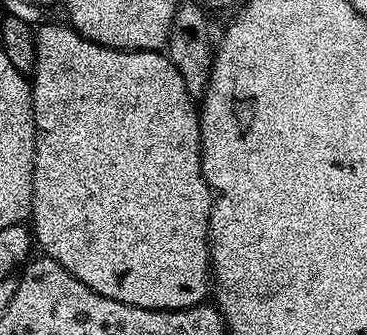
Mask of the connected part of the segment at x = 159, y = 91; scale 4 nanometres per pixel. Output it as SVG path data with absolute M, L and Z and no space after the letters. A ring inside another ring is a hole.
M68 23L45 24L36 29L35 66L31 73L31 91L33 94L33 127L37 130L37 149L33 155L33 206L31 209L31 231L35 237L38 249L42 248L44 255L50 260L59 262L79 282L83 282L91 290L103 294L107 298L115 298L115 302L127 302L140 308L162 308L163 310L179 310L193 308L204 304L211 296L211 261L209 258L209 211L213 208L213 193L203 178L201 169L201 118L195 107L194 97L190 96L187 86L183 86L183 78L179 78L179 70L170 62L168 55L156 52L120 52L117 48L108 48L102 44L91 42L86 36L80 36Z

